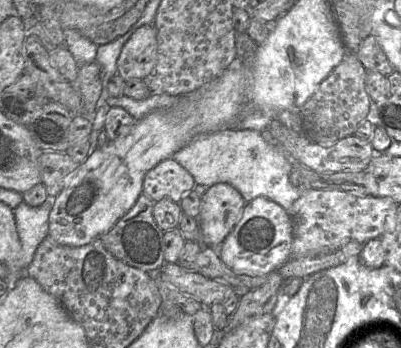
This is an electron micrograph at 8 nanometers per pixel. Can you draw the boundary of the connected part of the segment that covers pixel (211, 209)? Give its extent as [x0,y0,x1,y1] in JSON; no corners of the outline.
[198,183,247,249]

